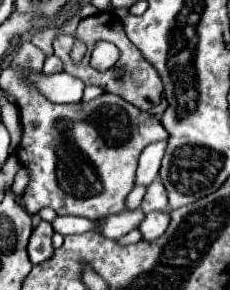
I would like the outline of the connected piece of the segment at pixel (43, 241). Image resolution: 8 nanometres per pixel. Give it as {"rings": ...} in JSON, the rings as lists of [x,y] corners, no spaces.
{"rings":[[[44,220],[32,230],[32,236],[30,236],[30,242],[28,242],[30,262],[40,264],[40,262],[44,262],[46,258],[52,256],[52,234],[54,234],[52,224],[44,222]]]}

